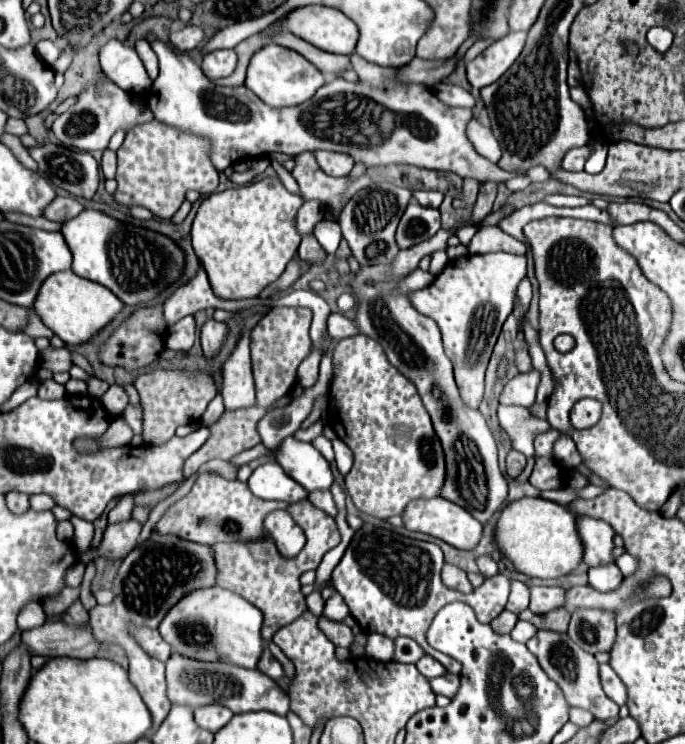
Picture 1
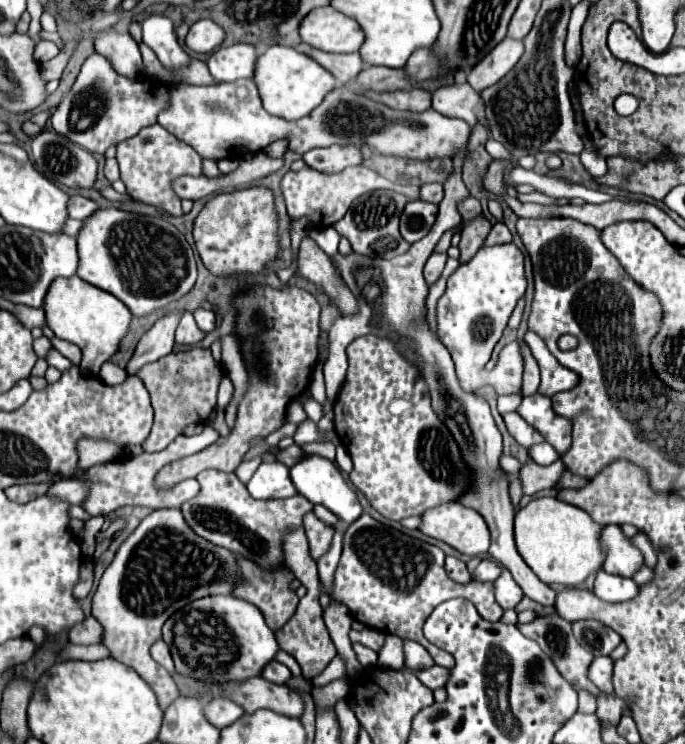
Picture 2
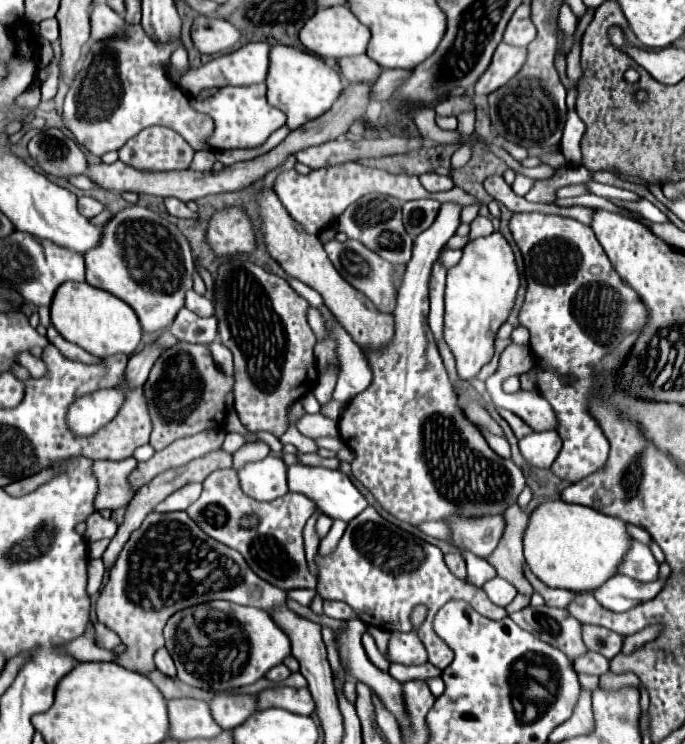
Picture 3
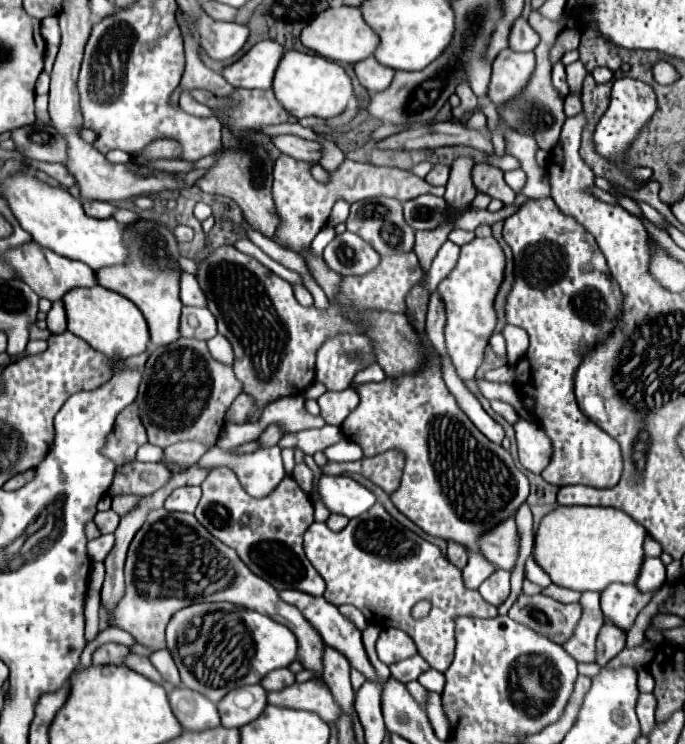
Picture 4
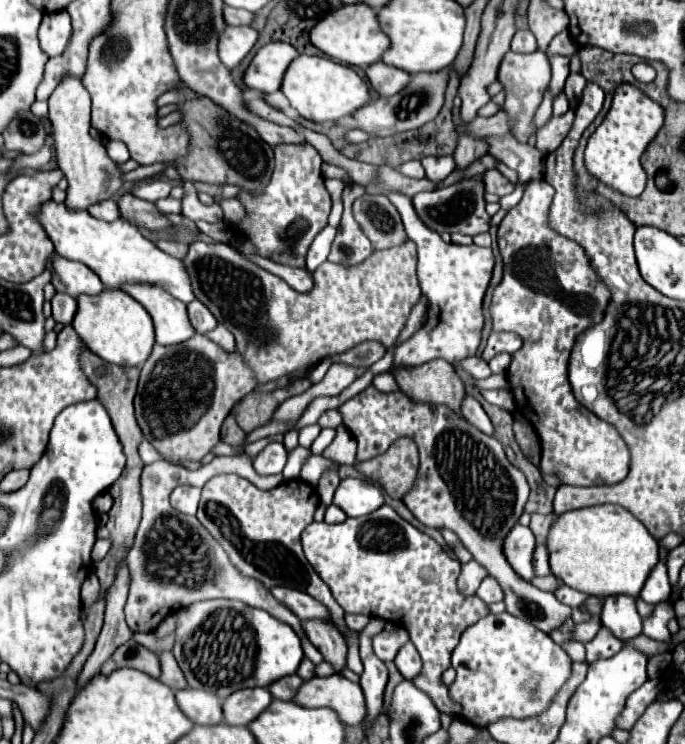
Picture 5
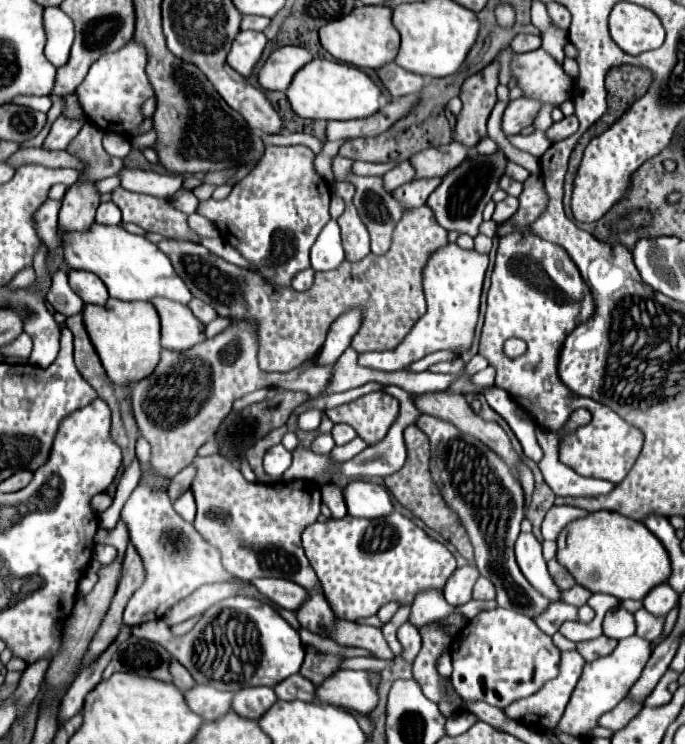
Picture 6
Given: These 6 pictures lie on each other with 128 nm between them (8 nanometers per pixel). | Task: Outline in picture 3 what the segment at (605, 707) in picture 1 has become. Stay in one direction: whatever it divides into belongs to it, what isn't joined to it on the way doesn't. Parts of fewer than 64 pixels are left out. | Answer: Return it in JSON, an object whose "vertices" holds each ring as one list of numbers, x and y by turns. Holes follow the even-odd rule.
{"vertices":[[544,604,538,608,524,608,520,612,514,612,510,618,520,628,532,632,546,644,562,650,570,662,588,652,580,636,582,624,572,618,566,608,550,608]]}

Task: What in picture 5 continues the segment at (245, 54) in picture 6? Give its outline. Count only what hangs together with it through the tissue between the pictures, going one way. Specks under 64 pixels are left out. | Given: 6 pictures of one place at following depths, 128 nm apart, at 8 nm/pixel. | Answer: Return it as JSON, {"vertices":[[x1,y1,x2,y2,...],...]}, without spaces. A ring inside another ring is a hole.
{"vertices":[[228,26,220,36,220,60,226,68,236,68,258,40,252,26]]}

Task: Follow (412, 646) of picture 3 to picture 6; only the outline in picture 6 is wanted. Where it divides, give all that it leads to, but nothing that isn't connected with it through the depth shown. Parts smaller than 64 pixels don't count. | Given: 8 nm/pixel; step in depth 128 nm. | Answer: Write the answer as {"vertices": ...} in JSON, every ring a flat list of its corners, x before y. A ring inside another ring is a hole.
{"vertices":[[336,620,332,640,336,640,338,644,344,644,344,646,366,648,374,658,380,658,380,660,394,658,388,642,382,636,382,630,374,628,374,626,362,626,362,624,348,622,348,620]]}

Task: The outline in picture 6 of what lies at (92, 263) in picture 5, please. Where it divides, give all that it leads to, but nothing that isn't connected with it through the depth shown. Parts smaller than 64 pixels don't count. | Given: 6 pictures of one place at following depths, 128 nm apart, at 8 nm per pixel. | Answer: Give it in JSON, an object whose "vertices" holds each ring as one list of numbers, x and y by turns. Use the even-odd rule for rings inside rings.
{"vertices":[[94,222,84,232,64,232,62,242,66,264,76,270,94,272,104,282,112,298,150,300,156,296,164,296,182,304,188,304,192,300,188,286,184,284,184,280,180,280,180,276,176,276,176,270,172,268,168,256,164,256,156,248,156,244,152,244,144,236,130,234,122,226,102,226]]}

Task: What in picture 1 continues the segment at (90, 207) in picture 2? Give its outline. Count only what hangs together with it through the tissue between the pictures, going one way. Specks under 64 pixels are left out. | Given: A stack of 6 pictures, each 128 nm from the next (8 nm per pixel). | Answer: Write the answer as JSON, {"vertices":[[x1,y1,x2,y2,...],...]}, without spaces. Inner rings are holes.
{"vertices":[[56,196,48,208,44,208,44,218,54,222,66,222,82,212,82,204,74,196]]}

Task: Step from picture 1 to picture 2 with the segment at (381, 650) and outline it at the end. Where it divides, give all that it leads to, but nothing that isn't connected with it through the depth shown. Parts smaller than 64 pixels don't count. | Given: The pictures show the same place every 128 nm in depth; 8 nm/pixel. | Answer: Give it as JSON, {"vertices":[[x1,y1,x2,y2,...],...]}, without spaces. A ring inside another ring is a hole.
{"vertices":[[364,628,360,632,350,630,350,640,352,642,360,642,364,646,370,646,370,648,374,648,374,652,380,652,380,648,384,644,384,636,386,634,380,632,380,630,376,630,376,628]]}

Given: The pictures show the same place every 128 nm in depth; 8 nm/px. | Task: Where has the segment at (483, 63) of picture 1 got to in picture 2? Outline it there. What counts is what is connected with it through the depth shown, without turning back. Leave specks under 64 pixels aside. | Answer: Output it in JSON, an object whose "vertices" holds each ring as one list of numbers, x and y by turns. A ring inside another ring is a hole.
{"vertices":[[504,38,496,48,492,48,492,52,488,52,488,56,484,56,484,60,480,60,480,64,476,64,476,68,472,68,468,76,470,86,476,92,480,92,496,84,502,76,506,76,514,68,522,52,524,52,524,44,520,40]]}

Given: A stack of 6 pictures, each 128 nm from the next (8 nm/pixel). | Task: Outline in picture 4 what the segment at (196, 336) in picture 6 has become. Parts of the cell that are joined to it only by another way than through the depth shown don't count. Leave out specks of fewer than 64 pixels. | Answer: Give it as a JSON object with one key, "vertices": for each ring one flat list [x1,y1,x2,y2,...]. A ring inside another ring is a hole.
{"vertices":[[140,218,134,224,124,226,124,244,128,244,128,264,118,264,114,268,100,268,96,272,96,282,108,290,114,290,122,294,124,298,132,300,142,316,146,318,146,324,150,328,150,342,156,346,172,344,180,338,178,326,180,326,180,250,178,240,174,232,154,220]]}

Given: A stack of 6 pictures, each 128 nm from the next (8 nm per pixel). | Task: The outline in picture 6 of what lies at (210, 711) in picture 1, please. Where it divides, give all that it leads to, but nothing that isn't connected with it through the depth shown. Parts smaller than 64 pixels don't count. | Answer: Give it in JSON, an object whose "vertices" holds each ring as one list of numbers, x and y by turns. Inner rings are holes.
{"vertices":[[268,686,244,688,234,694,232,710,248,720,260,720,260,716,276,702,276,694]]}

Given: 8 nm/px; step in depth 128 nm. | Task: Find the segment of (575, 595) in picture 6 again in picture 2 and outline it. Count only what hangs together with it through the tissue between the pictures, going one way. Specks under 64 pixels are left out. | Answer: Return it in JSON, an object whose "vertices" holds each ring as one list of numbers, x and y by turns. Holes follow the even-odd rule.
{"vertices":[[458,156,454,160,454,174,444,182,444,200,440,202,440,212,438,220,432,226,430,234,416,244,410,246,410,250,402,256,396,256,392,260,382,260,382,258,368,258,352,252,350,256,336,256,336,262,342,270,342,278,350,292,358,300,358,312,356,316,340,316,334,320,328,338,328,360,324,364,324,380,326,380,326,394,328,400,334,402,338,396,338,390,346,378,346,346,364,334,376,334,376,336,388,336,388,340,396,342,396,348,400,354,410,362,416,364,420,376,424,376,424,382,430,388,430,398,432,398,432,408,440,416,440,420,450,428,450,434,454,436,460,454,464,456,464,462,468,464,468,470,472,472,472,486,464,496,458,500,460,504,476,510,488,524,490,528,490,556,508,568,518,582,518,586,524,590,524,594,544,606,552,606,556,592,538,580,538,576,526,566,522,556,516,550,514,544,514,506,508,496,508,476,500,468,498,460,502,454,502,434,498,432,494,418,490,414,490,406,486,400,482,400,476,394,466,394,456,378,454,372,454,362,450,358,450,352,446,346,438,340,438,336,432,332,428,320,426,320,426,296,428,296,428,284,422,276,422,268,432,254,436,242,440,236,454,228,462,216,456,210,458,200,468,196,468,190,462,182,462,158]]}

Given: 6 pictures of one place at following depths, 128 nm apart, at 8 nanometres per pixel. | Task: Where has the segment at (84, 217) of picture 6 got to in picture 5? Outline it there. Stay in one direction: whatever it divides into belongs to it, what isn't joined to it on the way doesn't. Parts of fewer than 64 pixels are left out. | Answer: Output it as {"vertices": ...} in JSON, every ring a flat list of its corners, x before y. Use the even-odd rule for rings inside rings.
{"vertices":[[64,76,64,80,60,80,60,84,56,86,56,90,52,92,52,96,48,98,48,106,50,106,50,122,52,122,52,136,56,140,56,158,58,158,58,166,64,172,66,180,68,180,68,196,66,196,66,206,68,208,76,208,76,210,86,210,90,204,96,204,100,200,108,200,114,194,118,194,118,190,122,188,124,180,122,180,122,170,110,160,110,156,106,154,106,148,102,142,94,140,88,130,90,130,90,96,88,90,82,86,82,80,76,80,74,76]]}

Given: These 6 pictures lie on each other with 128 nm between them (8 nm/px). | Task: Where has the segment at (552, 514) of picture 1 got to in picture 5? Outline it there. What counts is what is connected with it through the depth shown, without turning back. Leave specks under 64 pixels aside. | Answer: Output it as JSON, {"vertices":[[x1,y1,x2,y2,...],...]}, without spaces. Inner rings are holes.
{"vertices":[[614,504,590,506,560,514,548,530,546,546,552,574,566,586,590,596,638,596,648,572,660,560,658,542,650,536,646,526,626,508]]}

